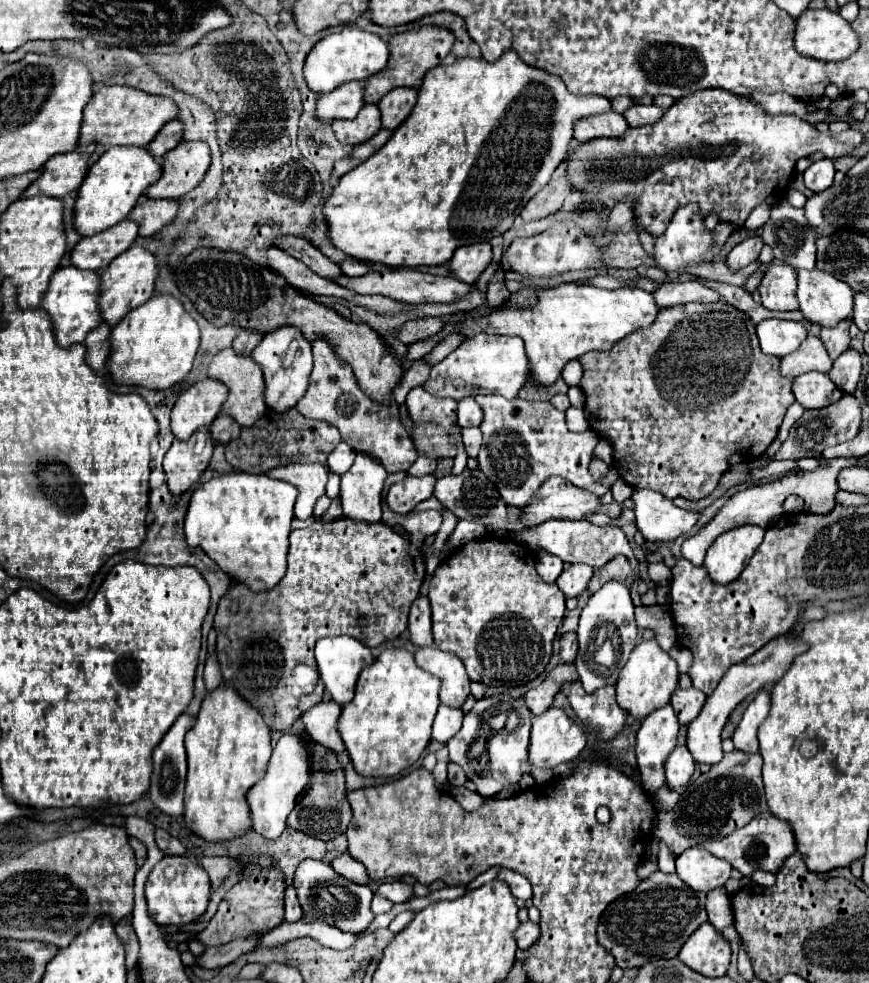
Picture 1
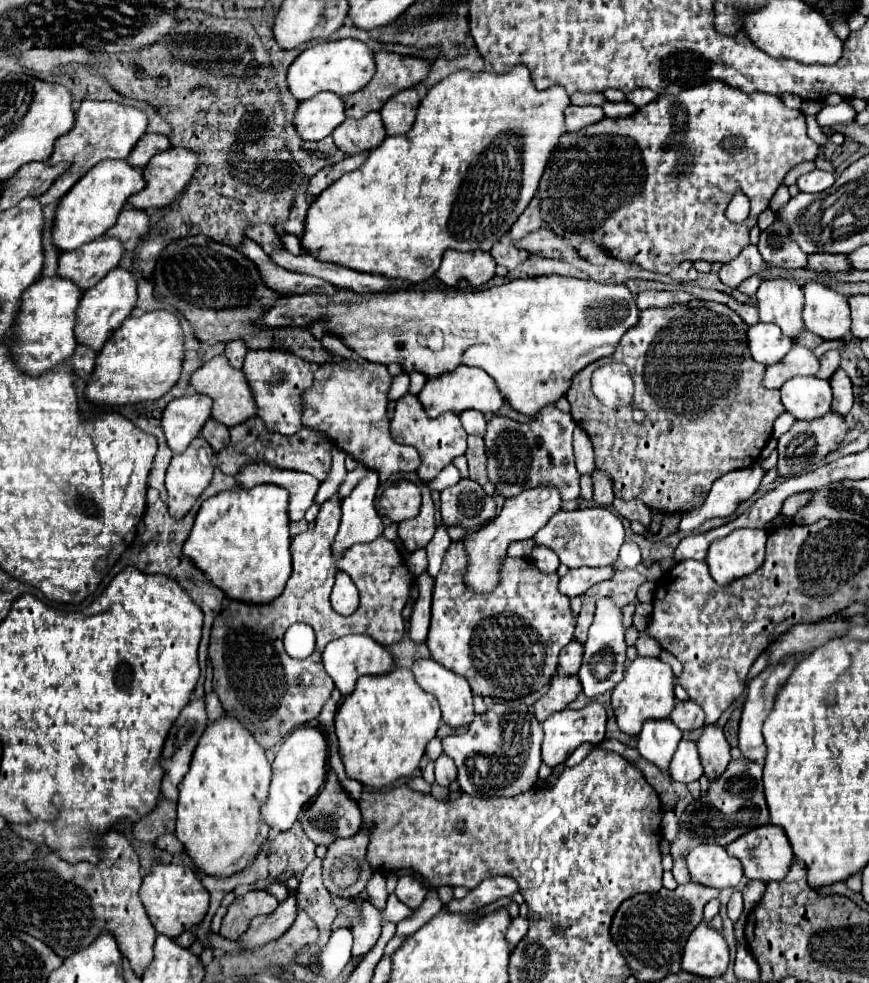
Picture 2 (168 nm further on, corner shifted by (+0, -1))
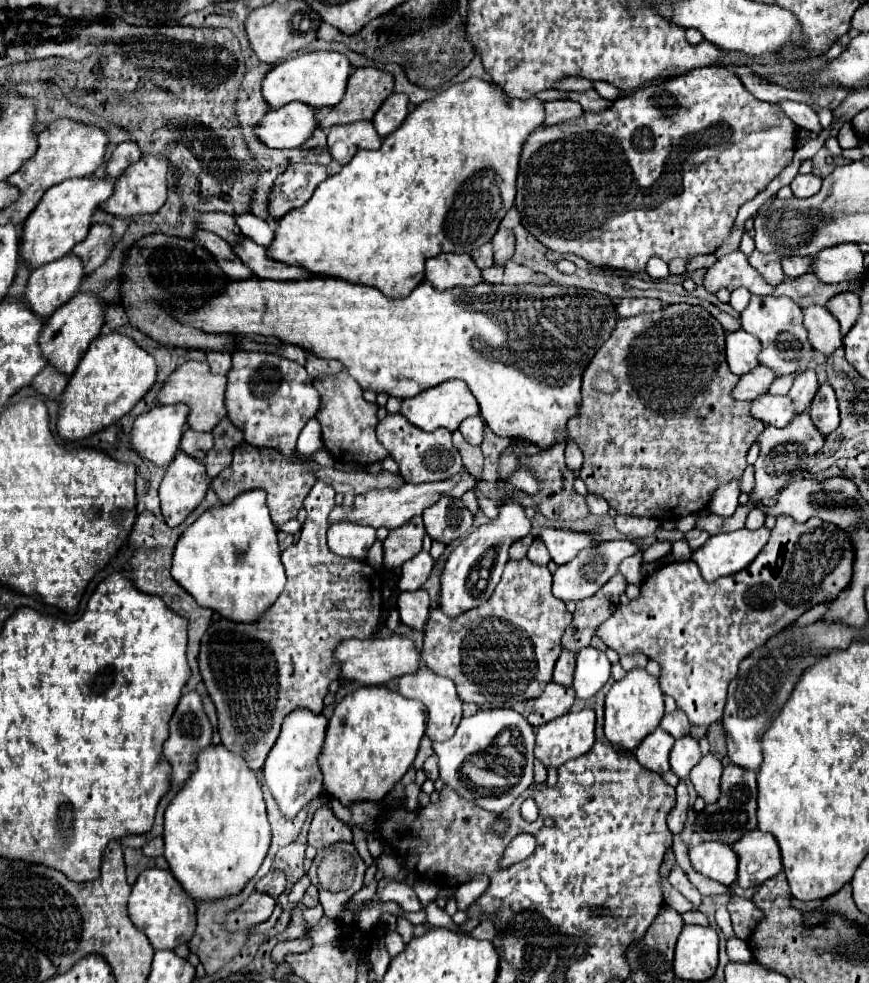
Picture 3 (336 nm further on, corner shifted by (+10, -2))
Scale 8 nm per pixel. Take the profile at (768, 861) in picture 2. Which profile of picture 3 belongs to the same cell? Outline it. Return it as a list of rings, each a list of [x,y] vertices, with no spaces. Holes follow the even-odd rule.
[[[759,829],[745,833],[737,843],[733,843],[733,851],[739,857],[737,883],[743,889],[757,887],[783,869],[777,841],[773,835]]]

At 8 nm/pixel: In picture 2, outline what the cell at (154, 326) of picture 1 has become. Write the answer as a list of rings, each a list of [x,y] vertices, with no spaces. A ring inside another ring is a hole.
[[[157,310],[157,312],[145,312],[139,318],[127,318],[99,350],[95,370],[91,372],[91,378],[85,388],[85,398],[95,406],[127,406],[157,400],[165,392],[169,392],[171,386],[179,380],[181,362],[183,362],[183,332],[179,320],[171,312]]]

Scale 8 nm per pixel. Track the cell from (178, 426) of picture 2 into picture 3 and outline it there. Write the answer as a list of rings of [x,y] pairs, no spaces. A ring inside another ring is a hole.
[[[185,403],[157,405],[151,411],[141,413],[131,431],[131,443],[135,451],[141,451],[141,455],[159,467],[167,465],[179,451],[187,417],[189,407]]]

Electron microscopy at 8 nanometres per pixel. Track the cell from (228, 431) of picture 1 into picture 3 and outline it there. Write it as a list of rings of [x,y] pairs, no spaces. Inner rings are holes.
[[[187,429],[181,439],[181,451],[195,459],[203,459],[207,451],[213,447],[213,435],[211,433],[199,433],[193,429]]]

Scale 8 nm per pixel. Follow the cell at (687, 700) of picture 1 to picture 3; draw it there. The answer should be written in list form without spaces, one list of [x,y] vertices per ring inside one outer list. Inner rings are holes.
[[[673,711],[673,713],[667,713],[663,719],[661,719],[661,727],[673,735],[675,739],[683,737],[683,735],[689,735],[689,729],[691,729],[691,723],[687,719],[687,715],[683,711]]]

